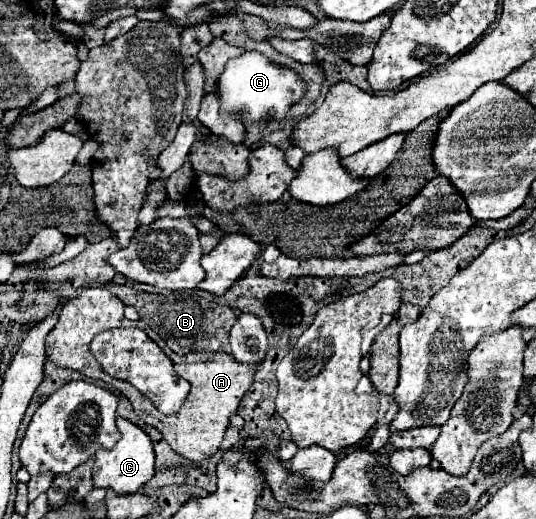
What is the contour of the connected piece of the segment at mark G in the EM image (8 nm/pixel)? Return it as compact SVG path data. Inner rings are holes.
M246 51L226 63L224 73L218 79L218 93L222 113L236 113L238 117L250 117L252 121L280 121L304 95L304 81L292 71L270 63L258 51Z

